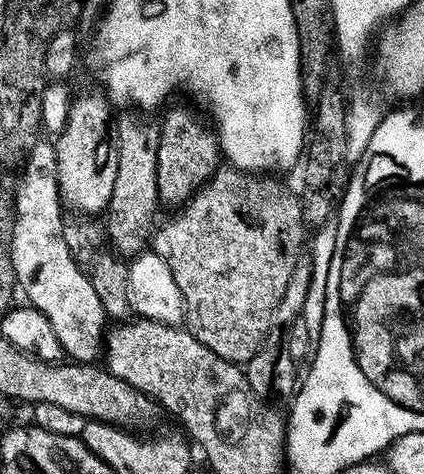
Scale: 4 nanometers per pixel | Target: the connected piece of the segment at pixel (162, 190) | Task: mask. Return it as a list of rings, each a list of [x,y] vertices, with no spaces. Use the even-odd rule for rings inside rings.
[[[174,107],[160,119],[161,131],[156,156],[156,185],[159,200],[164,204],[187,203],[218,171],[223,162],[222,145],[211,124],[201,119],[190,107]]]

